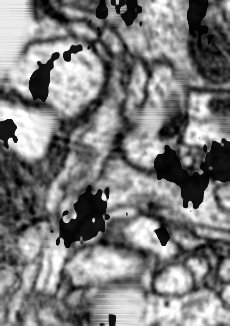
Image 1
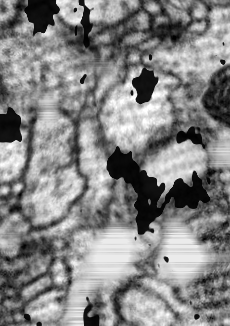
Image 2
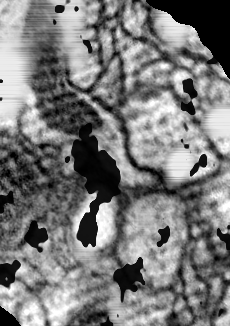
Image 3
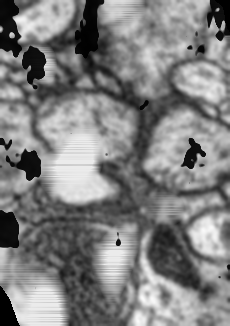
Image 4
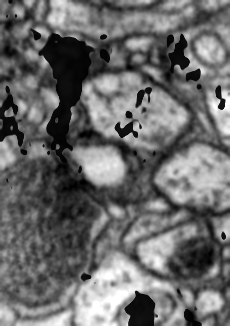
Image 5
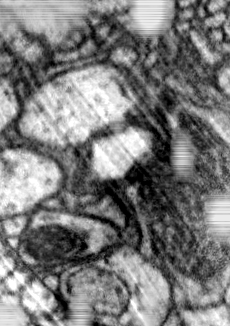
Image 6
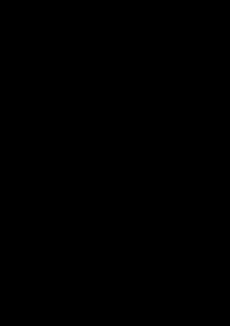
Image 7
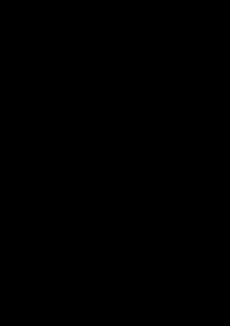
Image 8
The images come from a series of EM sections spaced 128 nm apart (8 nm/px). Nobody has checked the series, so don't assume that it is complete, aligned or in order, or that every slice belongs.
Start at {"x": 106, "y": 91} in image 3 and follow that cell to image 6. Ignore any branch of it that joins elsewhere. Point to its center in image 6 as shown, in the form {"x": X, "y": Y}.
{"x": 107, "y": 208}

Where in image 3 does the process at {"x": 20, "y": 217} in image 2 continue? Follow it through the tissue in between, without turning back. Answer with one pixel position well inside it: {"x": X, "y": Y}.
{"x": 155, "y": 73}

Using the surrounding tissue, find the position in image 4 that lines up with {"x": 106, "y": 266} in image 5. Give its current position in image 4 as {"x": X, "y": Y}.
{"x": 151, "y": 275}

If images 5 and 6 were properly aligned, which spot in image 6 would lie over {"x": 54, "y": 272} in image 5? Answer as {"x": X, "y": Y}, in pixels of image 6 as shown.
{"x": 185, "y": 249}

